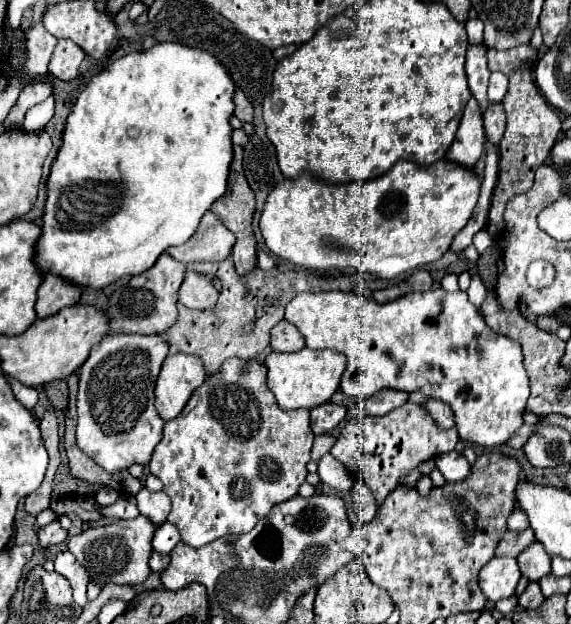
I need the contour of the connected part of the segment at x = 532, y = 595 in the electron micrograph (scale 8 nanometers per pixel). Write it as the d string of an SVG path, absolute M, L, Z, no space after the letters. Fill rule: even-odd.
M529 582L527 588L525 588L525 592L519 596L519 606L521 608L537 608L537 606L541 606L543 600L545 598L541 594L539 584L537 582Z

